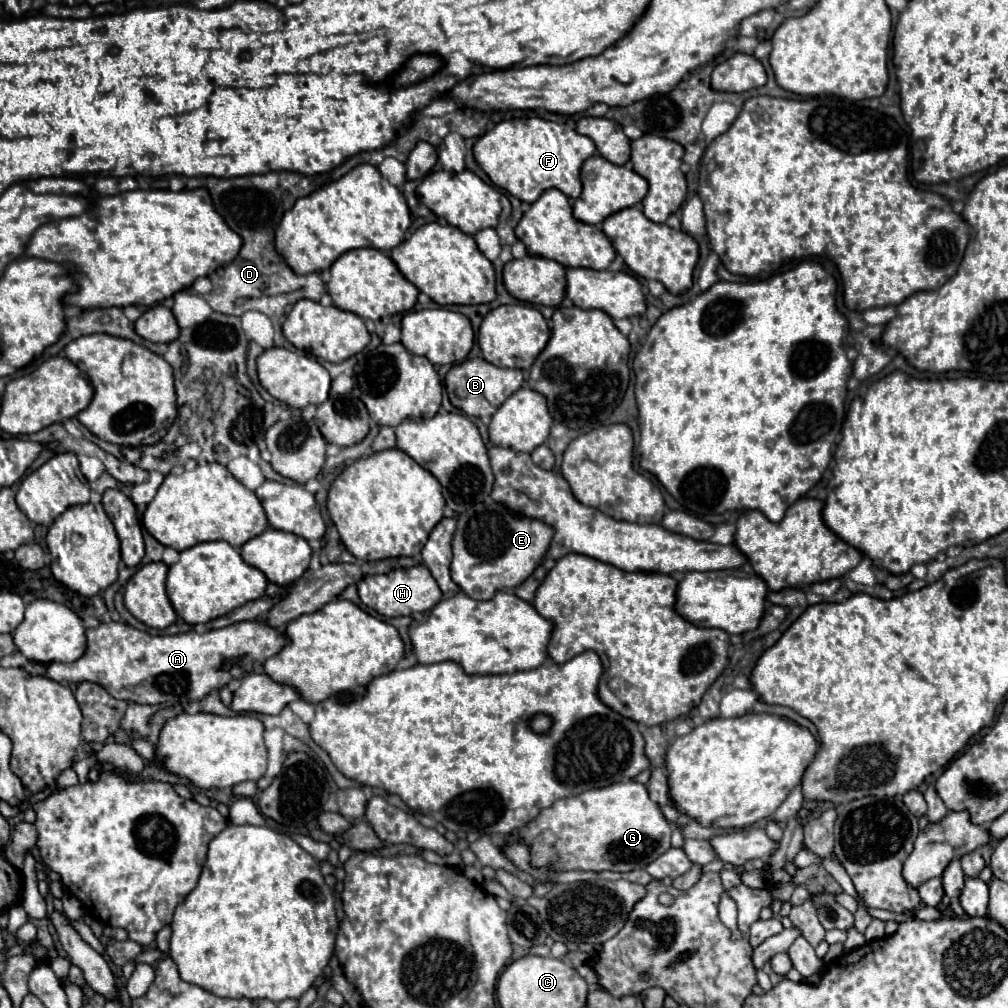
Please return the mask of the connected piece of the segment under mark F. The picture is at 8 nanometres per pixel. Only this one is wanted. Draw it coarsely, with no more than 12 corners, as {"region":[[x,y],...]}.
{"region":[[544,118],[498,122],[474,144],[490,180],[530,204],[576,200],[596,146]]}

